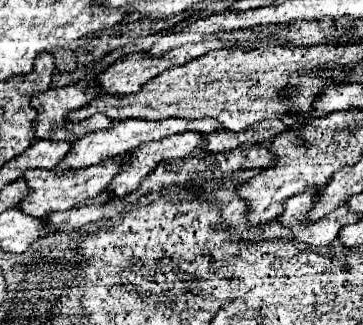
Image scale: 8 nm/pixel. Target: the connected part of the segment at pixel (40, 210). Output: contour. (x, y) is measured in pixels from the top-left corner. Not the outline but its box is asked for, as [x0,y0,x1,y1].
[18,154,128,218]

